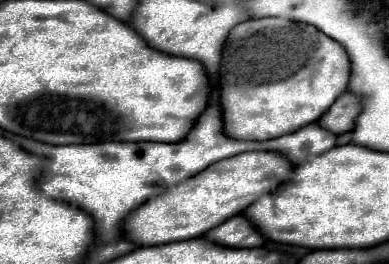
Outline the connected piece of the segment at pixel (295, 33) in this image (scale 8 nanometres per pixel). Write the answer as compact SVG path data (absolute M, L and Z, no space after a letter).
M255 18L255 20L241 22L231 30L227 44L223 48L223 62L221 62L219 76L221 76L221 104L223 104L223 112L225 112L225 132L229 132L229 136L239 138L239 140L271 140L273 136L283 136L283 134L295 132L297 128L303 128L305 124L317 122L331 108L331 104L347 90L347 84L351 78L351 62L349 62L345 48L341 48L339 42L325 36L315 26L309 26L303 22L293 22L289 18Z

